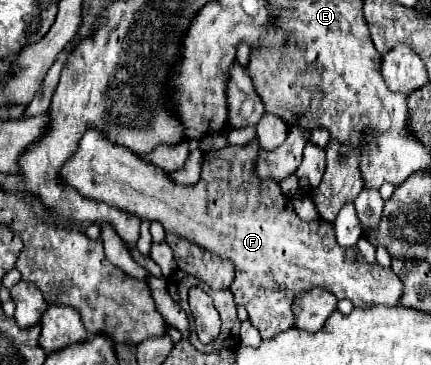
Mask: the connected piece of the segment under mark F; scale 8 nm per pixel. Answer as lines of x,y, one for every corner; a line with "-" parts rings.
88,128
88,132
80,140
76,154
60,170
60,176
66,180
66,184
70,184
80,194
92,200
102,200
110,206
126,210
138,216
140,220
150,220
150,222
158,220
162,222
166,232
182,236
198,244
200,248
216,254
222,260
230,260
236,268
236,278
230,290
234,294
236,304
248,310
250,322
260,332
262,340
272,340
272,336
296,324
292,304
300,292
310,288
324,288
332,292
338,300
344,299
344,294
348,294
348,300
352,300
354,306
360,306
360,308
370,308
378,304
396,306
402,296
400,278
388,268
382,268
378,264
374,266
366,264
356,248
342,248
336,242
336,236
330,224
302,220
294,212
292,202
280,192
278,184
272,178
260,180
256,176
254,168
256,168
258,154
260,154
258,138
254,138
246,146
228,144
204,156
204,168
198,184
178,184
160,166
148,160
142,160
138,154
130,152
124,146
106,142
104,138
100,138
100,132
96,128

